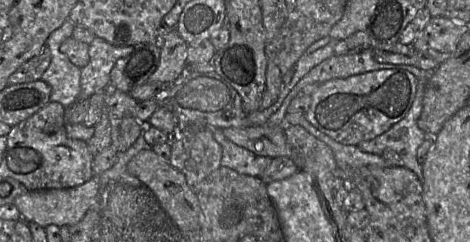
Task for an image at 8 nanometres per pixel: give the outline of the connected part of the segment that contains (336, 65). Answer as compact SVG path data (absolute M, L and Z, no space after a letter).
M372 49L364 50L358 54L332 55L312 68L290 91L282 102L280 108L273 113L267 124L284 126L284 118L291 101L302 94L310 85L319 85L326 81L338 78L348 78L353 75L366 73L374 70L397 69L400 65L379 63L374 57Z

